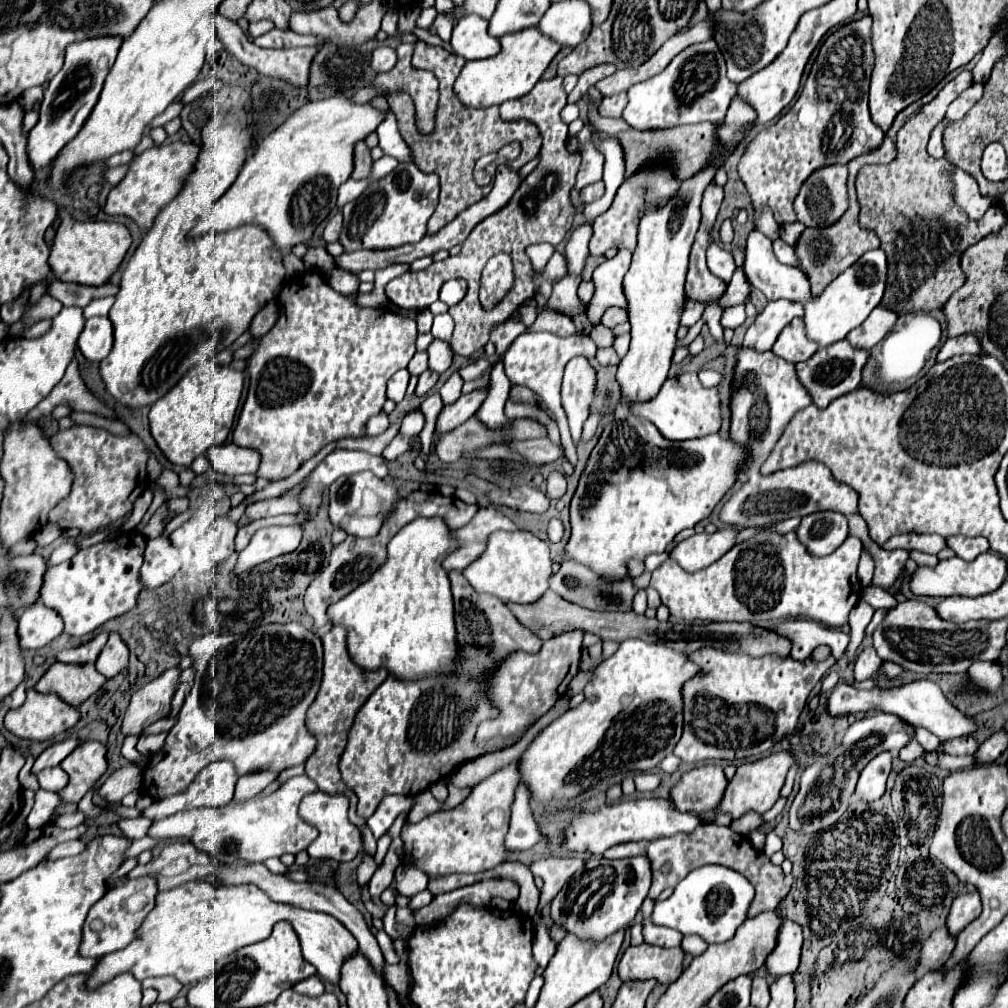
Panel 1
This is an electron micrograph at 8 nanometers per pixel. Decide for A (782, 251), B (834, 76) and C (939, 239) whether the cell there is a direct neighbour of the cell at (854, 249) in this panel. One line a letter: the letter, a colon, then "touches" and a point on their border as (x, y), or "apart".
A: touches (799, 260)
B: touches (868, 152)
C: touches (857, 198)

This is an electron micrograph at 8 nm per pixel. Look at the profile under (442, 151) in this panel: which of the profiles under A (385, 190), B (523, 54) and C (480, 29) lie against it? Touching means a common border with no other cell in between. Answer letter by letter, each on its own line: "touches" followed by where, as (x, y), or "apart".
A: touches (438, 193)
B: touches (462, 101)
C: touches (461, 56)

